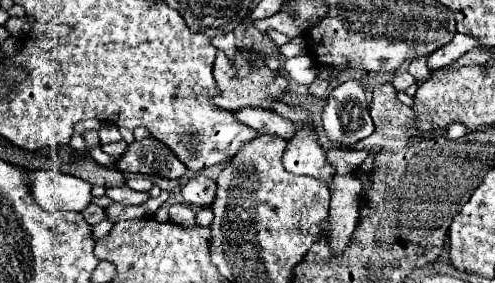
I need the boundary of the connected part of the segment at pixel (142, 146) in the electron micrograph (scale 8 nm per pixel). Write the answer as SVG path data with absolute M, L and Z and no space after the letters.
M147 136L141 142L131 142L125 154L115 160L115 166L123 172L159 174L167 178L181 178L187 172L175 152L153 136Z

